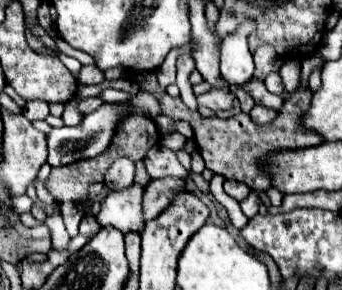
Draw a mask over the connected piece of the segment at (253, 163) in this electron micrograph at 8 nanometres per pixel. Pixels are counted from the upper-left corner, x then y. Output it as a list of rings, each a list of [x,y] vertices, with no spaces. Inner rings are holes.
[[[299,86],[293,96],[289,96],[277,118],[265,126],[257,126],[253,124],[249,114],[237,114],[233,118],[221,120],[221,118],[203,118],[199,112],[191,112],[181,98],[171,98],[167,92],[161,94],[161,114],[173,118],[173,120],[187,120],[193,130],[195,130],[195,140],[199,146],[199,152],[205,160],[205,166],[213,172],[213,174],[221,174],[227,180],[237,180],[247,184],[251,190],[267,190],[271,180],[269,176],[265,176],[259,170],[259,158],[265,156],[269,150],[277,150],[277,148],[307,148],[307,146],[317,146],[323,142],[323,138],[311,130],[305,130],[301,126],[301,118],[303,112],[309,108],[309,100],[311,100],[311,92],[303,86]]]

